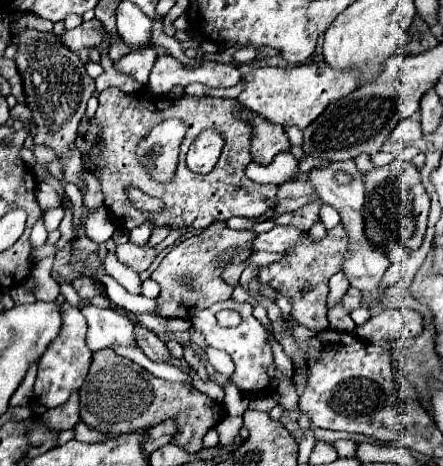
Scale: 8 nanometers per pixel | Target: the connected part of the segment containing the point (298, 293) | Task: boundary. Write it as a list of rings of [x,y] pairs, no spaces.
[[[335,226],[333,230],[327,230],[327,236],[319,242],[313,242],[309,234],[305,232],[303,238],[299,238],[299,244],[289,248],[285,256],[279,262],[273,262],[269,266],[259,266],[257,270],[257,280],[263,286],[269,286],[277,292],[281,292],[293,306],[291,316],[313,330],[327,330],[329,320],[327,320],[327,294],[329,294],[329,278],[341,270],[341,260],[347,250],[347,234],[343,226]]]

